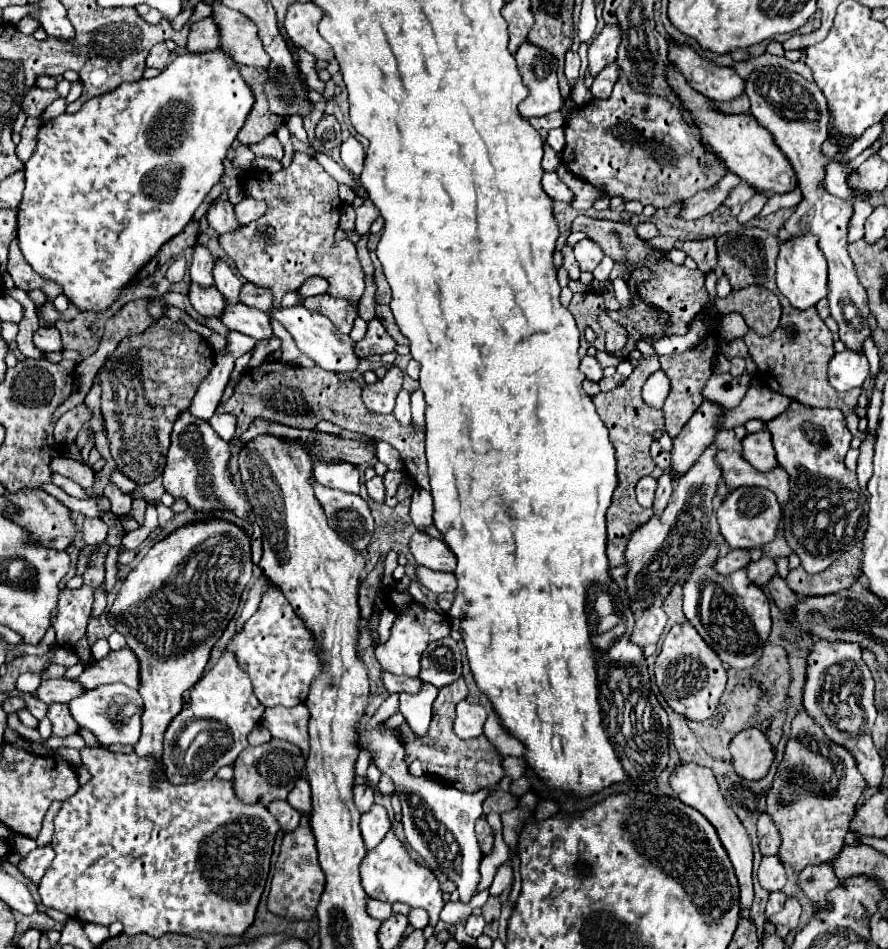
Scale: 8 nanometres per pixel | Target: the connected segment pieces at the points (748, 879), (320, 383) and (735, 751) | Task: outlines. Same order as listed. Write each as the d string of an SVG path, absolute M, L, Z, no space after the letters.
M678 764L678 768L670 776L670 786L672 786L672 790L676 792L676 796L684 804L696 808L716 828L718 838L720 838L724 850L728 852L728 858L730 858L730 862L734 866L734 872L736 872L736 878L738 878L738 886L740 886L740 910L742 912L750 910L752 900L754 900L754 890L752 890L752 844L750 844L750 836L744 830L742 822L732 812L732 808L728 808L728 804L724 802L720 790L718 790L718 782L716 782L714 774L708 768L702 768L698 764Z
M264 362L256 368L250 368L238 378L238 382L234 384L234 394L218 406L218 412L236 416L238 420L236 438L240 438L242 432L246 432L256 418L308 430L314 430L320 420L330 420L346 430L382 438L400 452L404 468L416 480L416 486L428 488L424 434L418 432L414 424L402 426L392 414L384 416L370 412L360 398L360 384L342 382L336 374L320 370L318 366L300 368L300 366L284 366L280 362Z
M756 728L742 730L738 736L734 736L730 742L730 754L736 774L744 780L764 778L774 760L768 738Z

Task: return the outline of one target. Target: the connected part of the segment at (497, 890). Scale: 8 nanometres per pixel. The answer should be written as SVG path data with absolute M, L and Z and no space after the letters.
M510 855L507 862L499 867L492 884L488 888L490 895L499 896L506 888L511 886L514 879L511 859Z

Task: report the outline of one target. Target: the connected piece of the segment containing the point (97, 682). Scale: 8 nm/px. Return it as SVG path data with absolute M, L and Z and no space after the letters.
M122 648L116 652L110 652L106 658L98 660L94 666L86 668L78 682L86 690L98 688L102 684L114 684L122 682L130 688L140 688L140 664L136 654L130 648Z

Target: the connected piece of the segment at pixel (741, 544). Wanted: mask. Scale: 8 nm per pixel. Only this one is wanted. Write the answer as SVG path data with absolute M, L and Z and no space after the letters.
M746 486L732 490L716 510L720 534L730 544L730 548L746 548L746 550L760 548L772 542L776 536L780 516L782 514L780 504L776 502L776 494L764 488L746 488Z

